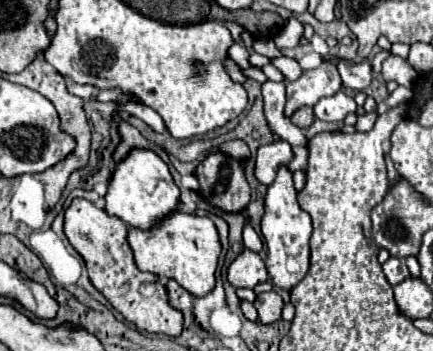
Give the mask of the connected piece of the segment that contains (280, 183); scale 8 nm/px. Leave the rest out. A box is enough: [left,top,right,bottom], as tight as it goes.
[262,166,312,290]

